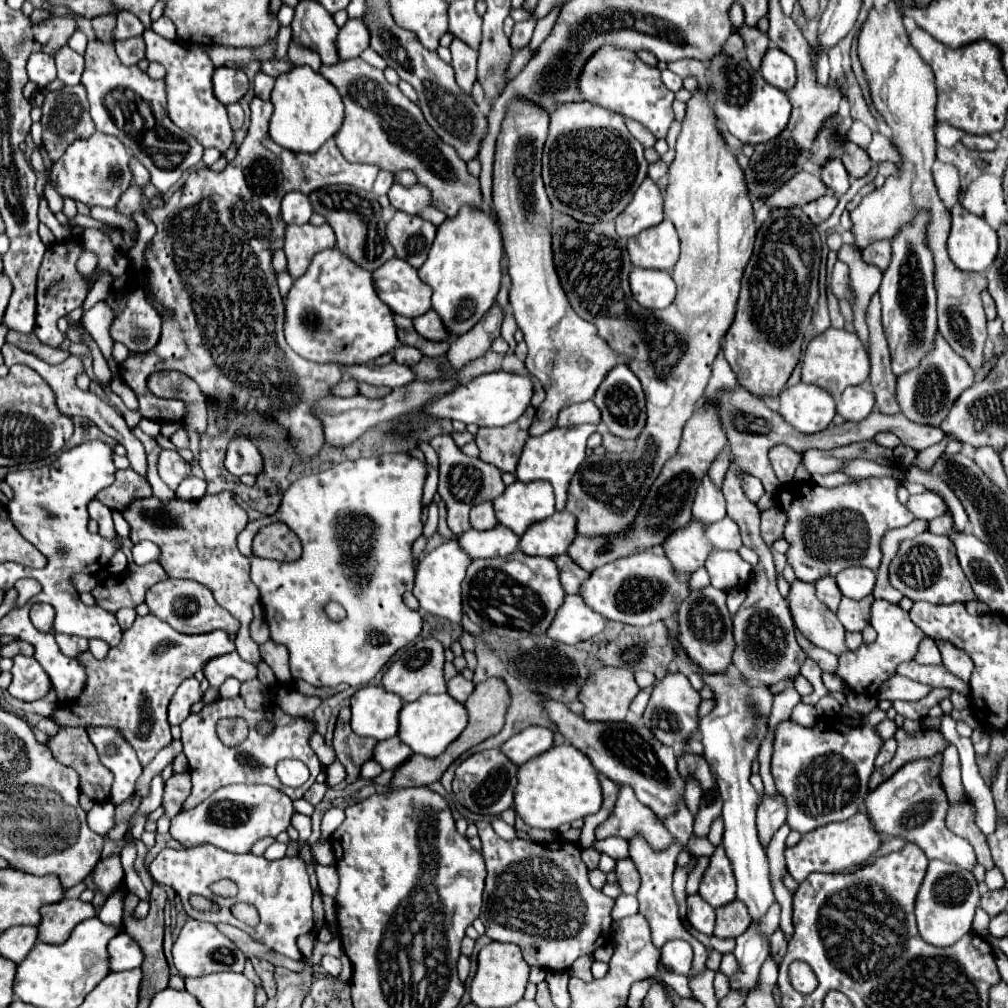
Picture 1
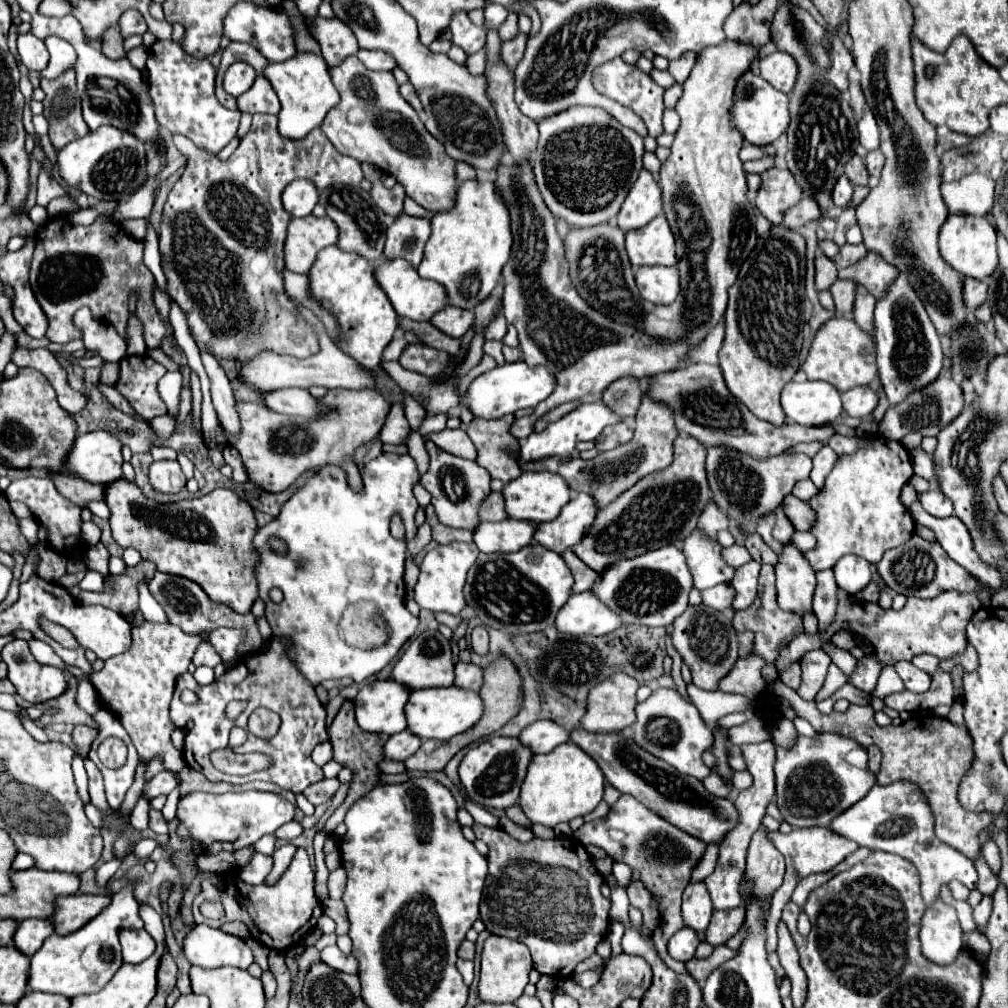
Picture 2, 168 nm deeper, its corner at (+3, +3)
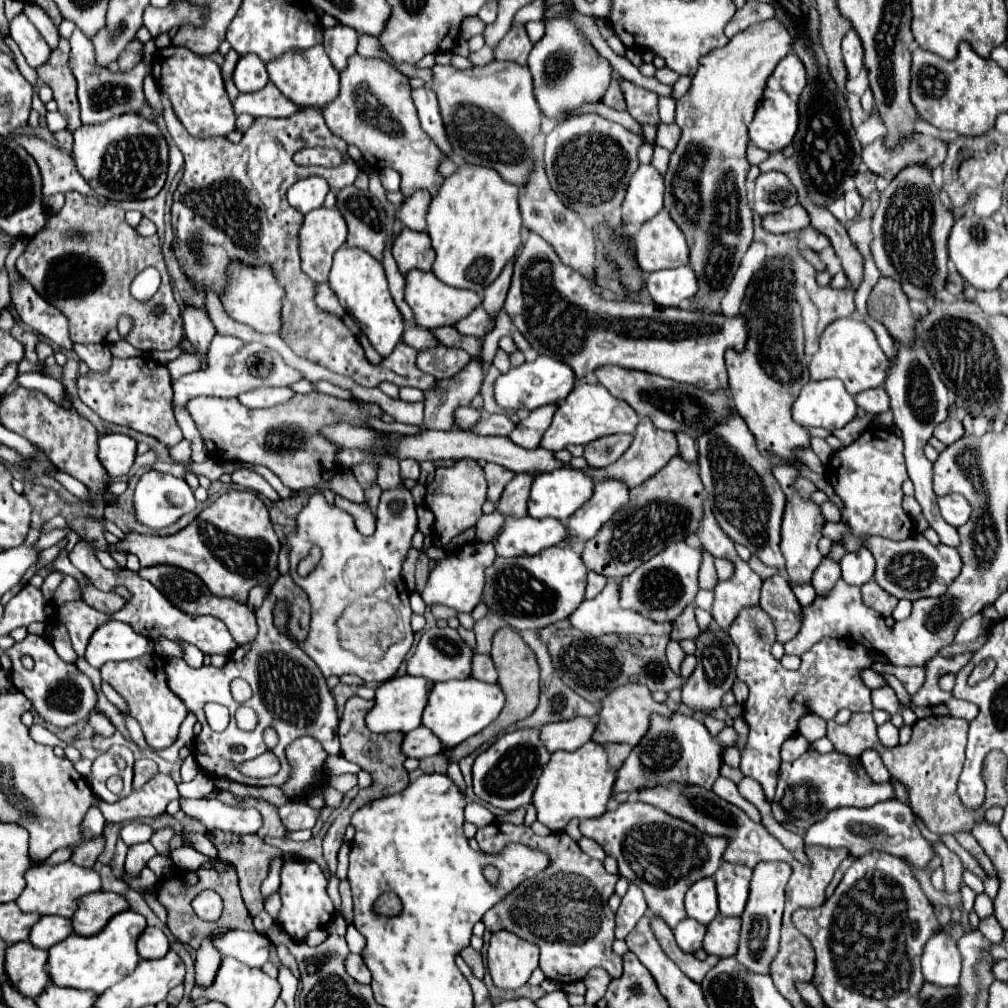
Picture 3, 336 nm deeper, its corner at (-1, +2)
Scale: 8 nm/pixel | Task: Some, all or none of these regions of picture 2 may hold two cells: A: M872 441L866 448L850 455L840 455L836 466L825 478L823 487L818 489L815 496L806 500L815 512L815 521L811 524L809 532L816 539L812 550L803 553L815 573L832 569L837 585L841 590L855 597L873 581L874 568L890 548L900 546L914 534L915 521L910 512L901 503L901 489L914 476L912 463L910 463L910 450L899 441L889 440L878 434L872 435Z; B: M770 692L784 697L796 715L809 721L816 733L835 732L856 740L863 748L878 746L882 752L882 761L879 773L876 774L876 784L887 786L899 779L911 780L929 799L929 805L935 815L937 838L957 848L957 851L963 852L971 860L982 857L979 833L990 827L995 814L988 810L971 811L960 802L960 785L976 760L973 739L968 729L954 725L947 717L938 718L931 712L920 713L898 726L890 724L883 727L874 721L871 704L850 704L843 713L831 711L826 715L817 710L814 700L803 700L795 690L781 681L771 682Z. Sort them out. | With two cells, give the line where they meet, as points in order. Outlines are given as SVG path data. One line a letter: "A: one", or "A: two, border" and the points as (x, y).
A: two, border (873, 566), (864, 558), (849, 553), (843, 555), (834, 564), (832, 569)
B: one

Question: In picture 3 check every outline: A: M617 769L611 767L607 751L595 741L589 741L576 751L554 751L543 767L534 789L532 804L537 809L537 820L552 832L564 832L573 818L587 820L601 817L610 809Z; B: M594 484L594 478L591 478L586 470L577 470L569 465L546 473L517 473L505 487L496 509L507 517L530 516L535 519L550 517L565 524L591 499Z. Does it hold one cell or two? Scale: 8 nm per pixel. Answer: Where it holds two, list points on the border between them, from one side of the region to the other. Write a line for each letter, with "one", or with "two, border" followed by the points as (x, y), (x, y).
A: one
B: two, border (536, 474), (529, 486), (528, 515)

